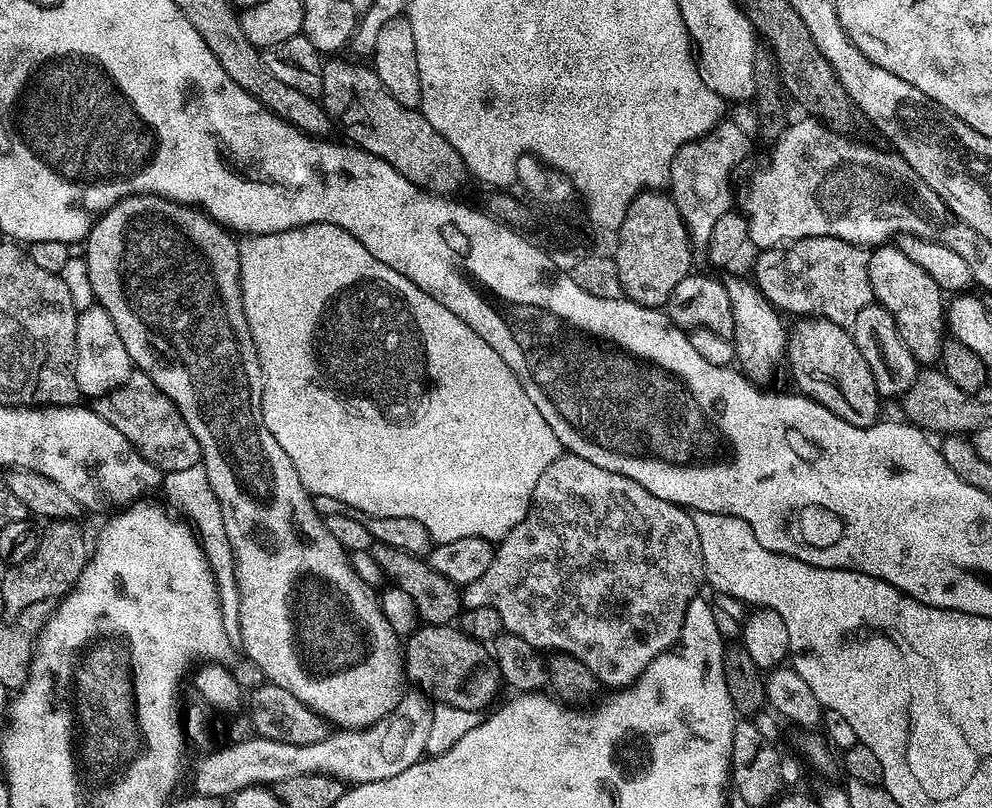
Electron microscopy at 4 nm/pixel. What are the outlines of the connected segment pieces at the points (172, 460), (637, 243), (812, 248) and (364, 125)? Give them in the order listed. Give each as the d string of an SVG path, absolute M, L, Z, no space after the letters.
M134 370L124 383L117 385L107 395L95 397L94 410L106 418L106 422L110 422L110 426L114 426L114 430L118 430L118 434L130 441L161 473L186 470L189 466L201 463L200 447L198 438L194 438L194 430L186 426L186 418L182 418L172 399L162 394L162 390L158 390L158 386L154 386L144 372Z
M664 190L638 193L626 210L618 236L620 241L616 244L614 259L618 266L618 278L622 278L624 296L643 308L663 309L670 294L674 294L674 286L678 286L678 282L693 271L694 249L671 195Z
M829 236L802 238L791 241L787 246L763 249L757 255L754 265L754 283L760 293L781 313L793 312L793 317L796 318L820 316L838 326L851 329L854 318L858 318L859 312L866 310L866 306L874 300L868 269L869 255L867 247L851 244L842 238Z
M328 58L323 61L322 107L328 113L329 121L333 125L340 124L341 130L348 135L345 137L357 148L390 162L390 166L394 166L394 170L398 170L402 178L414 182L419 188L425 188L433 194L456 194L464 179L469 179L470 176L458 150L454 150L454 146L450 146L450 142L446 142L446 138L438 134L434 126L430 126L430 122L426 122L426 118L420 111L402 106L402 102L394 102L390 90L382 86L375 68L364 62L355 64L352 60L336 59L340 58Z

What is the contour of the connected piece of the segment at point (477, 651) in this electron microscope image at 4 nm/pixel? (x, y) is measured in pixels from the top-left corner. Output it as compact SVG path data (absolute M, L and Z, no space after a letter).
M424 624L417 627L416 631L407 637L403 645L406 655L406 676L409 681L420 680L425 676L431 695L437 701L441 700L441 705L447 706L452 710L461 712L479 713L480 708L487 709L492 699L496 696L496 691L502 688L500 671L496 665L496 659L493 658L489 645L469 636L463 628L453 626L452 624Z

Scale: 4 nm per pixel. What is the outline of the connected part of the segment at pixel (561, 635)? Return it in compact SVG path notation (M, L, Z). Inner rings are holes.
M561 454L542 470L542 478L538 478L538 486L534 486L532 495L532 506L528 509L528 520L556 520L552 524L552 544L528 544L524 537L523 527L513 528L507 536L499 541L495 549L490 566L474 582L470 582L462 592L462 604L465 609L470 608L494 608L504 623L503 631L518 634L518 638L526 638L530 646L537 650L557 650L569 652L590 674L596 676L601 685L609 684L607 687L612 690L619 690L629 684L635 683L642 670L646 668L663 652L668 651L680 638L680 631L686 618L686 610L695 596L701 595L704 579L704 563L702 562L702 546L698 542L698 530L694 530L692 512L689 509L681 508L678 504L671 504L646 490L646 486L638 486L634 478L626 478L626 474L618 474L614 470L602 470L602 466L594 466L594 462L586 462L586 458L578 458L571 454Z

